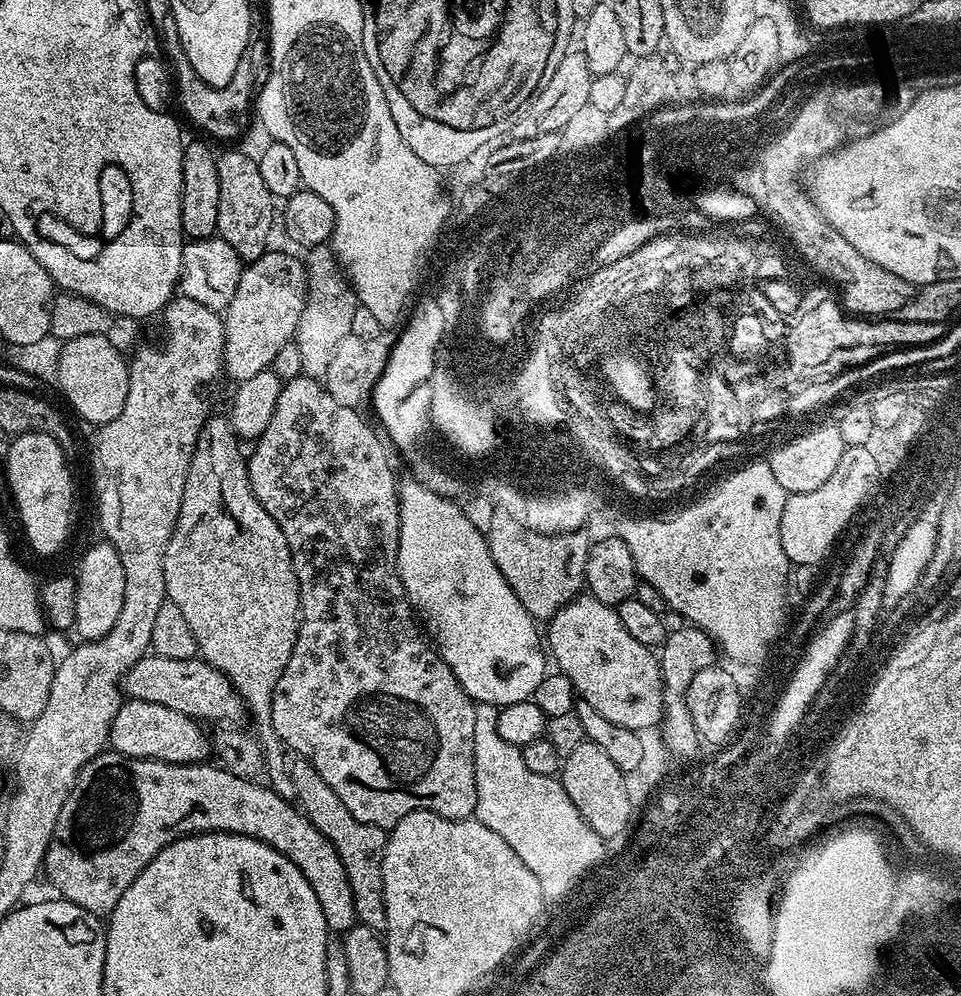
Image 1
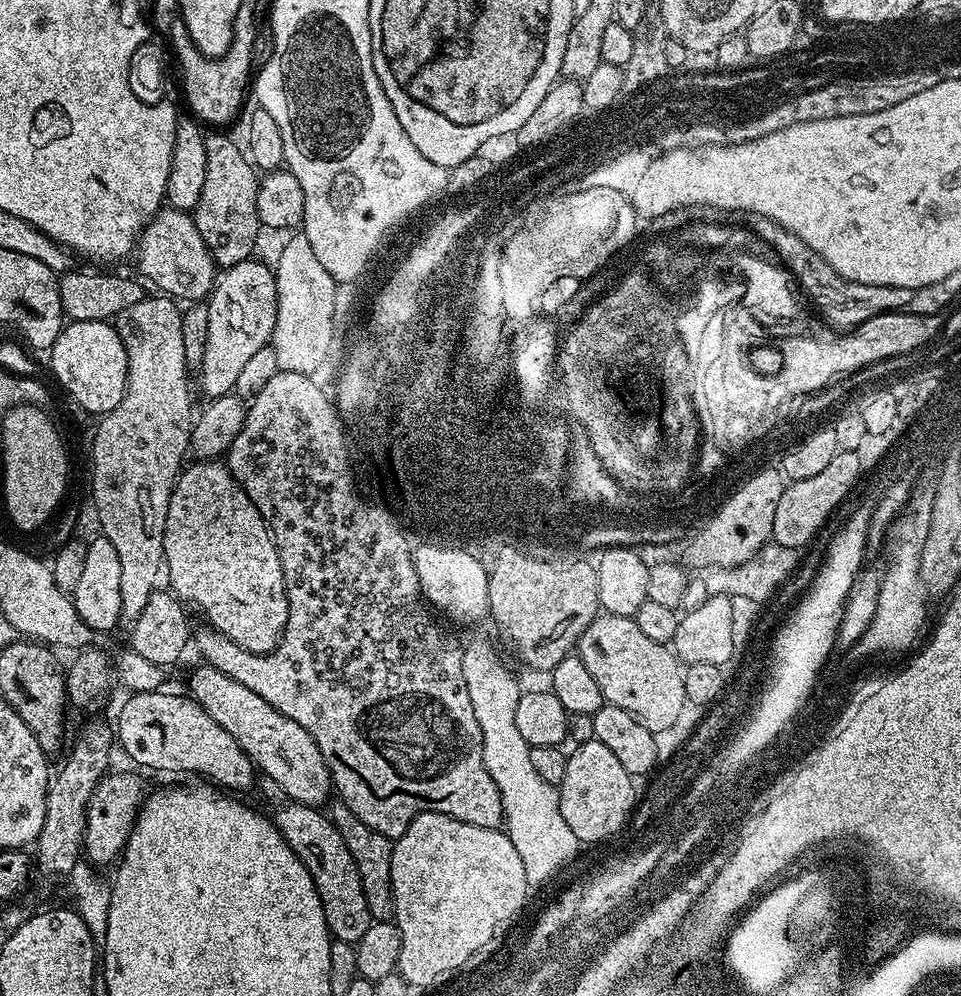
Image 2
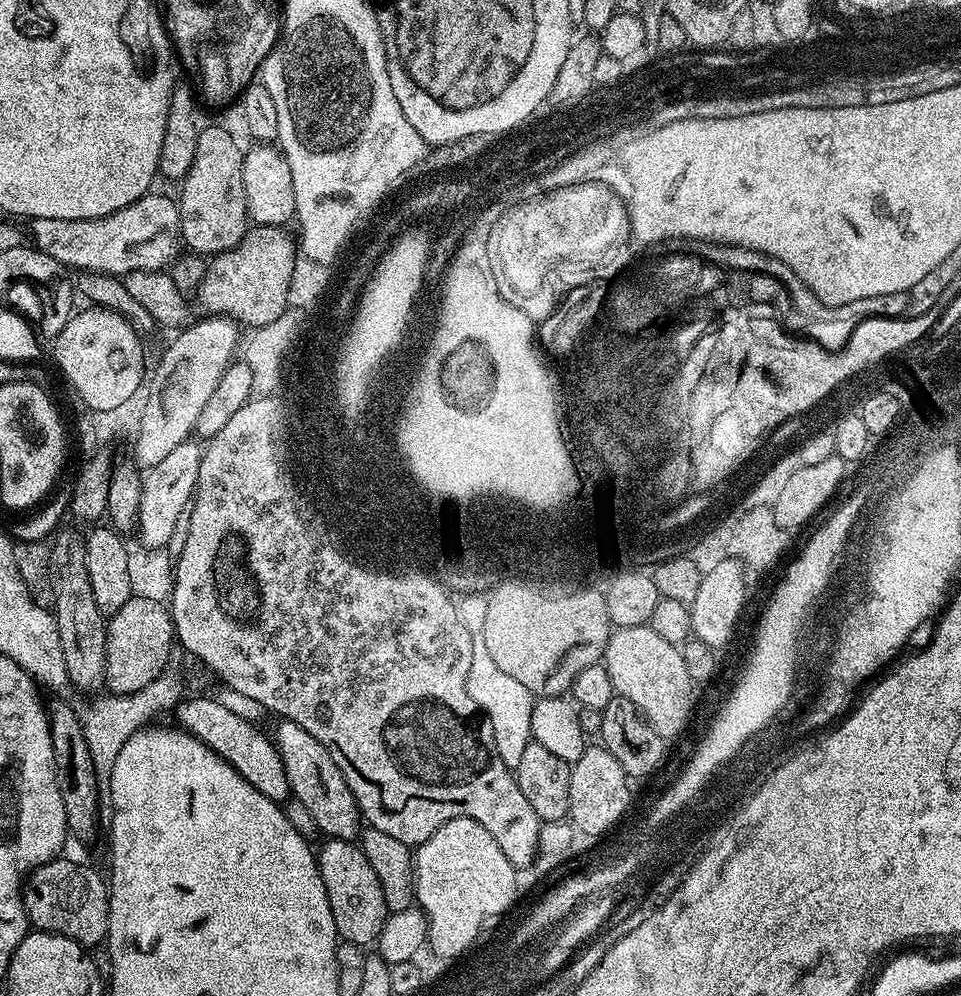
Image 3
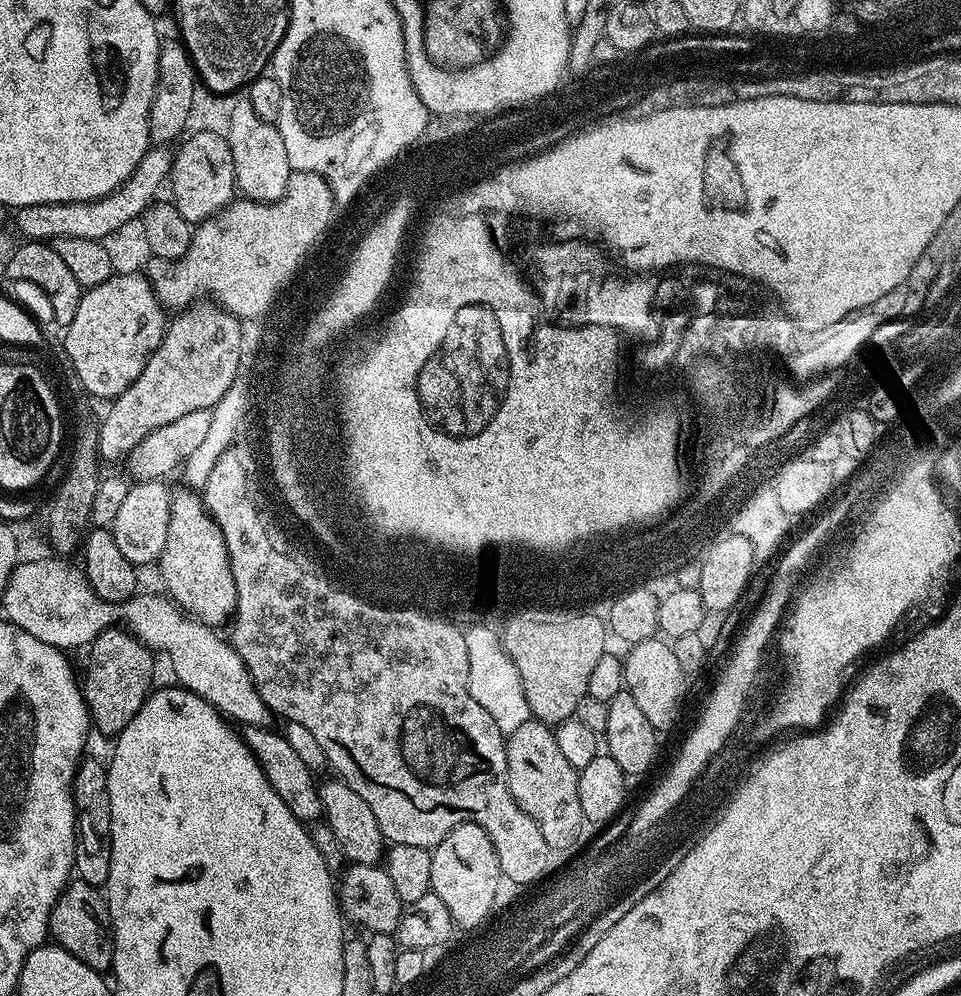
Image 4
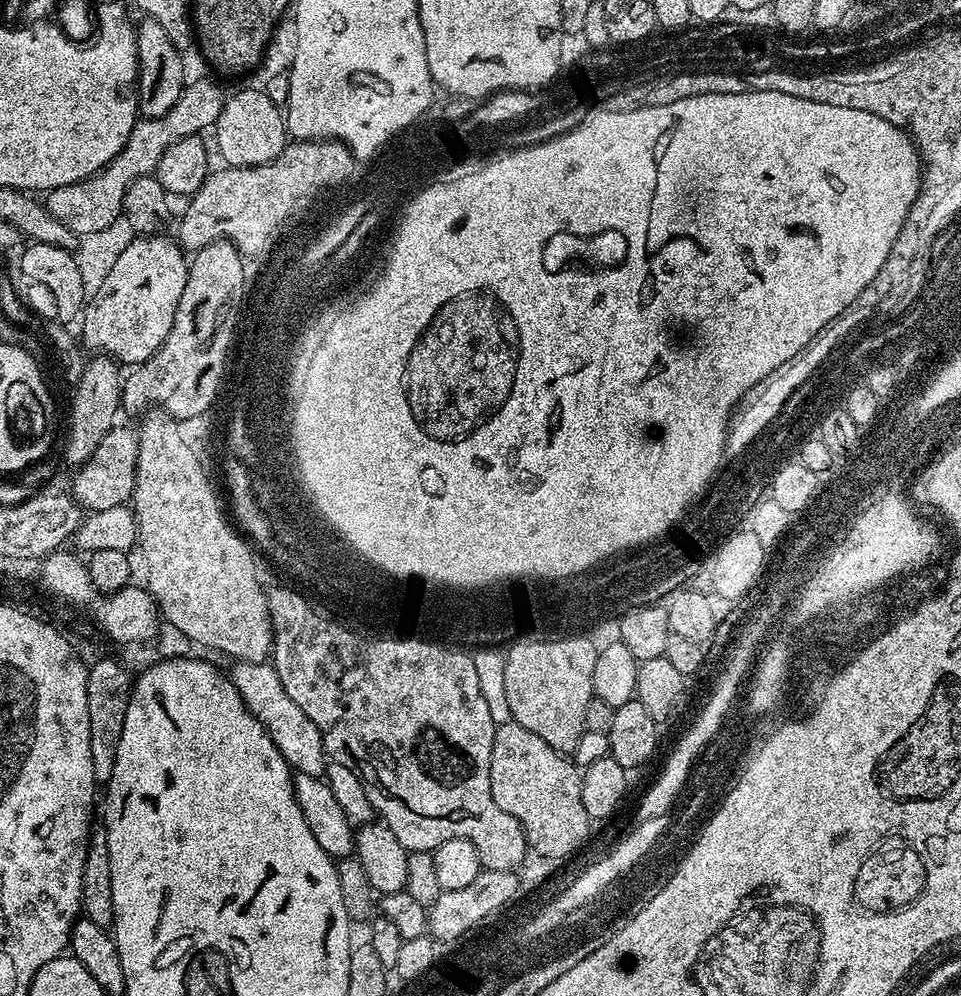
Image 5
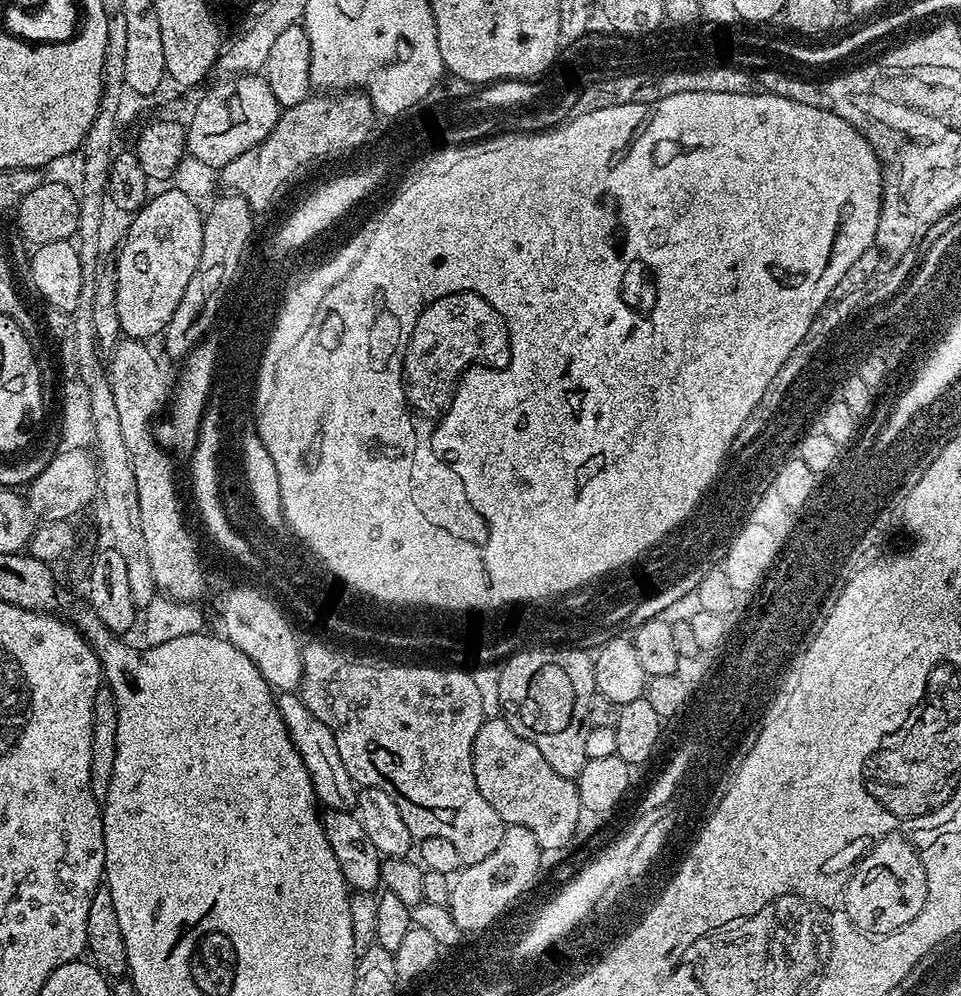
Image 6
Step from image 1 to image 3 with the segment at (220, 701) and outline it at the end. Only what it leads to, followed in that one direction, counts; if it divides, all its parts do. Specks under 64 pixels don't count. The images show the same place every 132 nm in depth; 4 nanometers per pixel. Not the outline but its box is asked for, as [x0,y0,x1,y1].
[272,720,362,840]

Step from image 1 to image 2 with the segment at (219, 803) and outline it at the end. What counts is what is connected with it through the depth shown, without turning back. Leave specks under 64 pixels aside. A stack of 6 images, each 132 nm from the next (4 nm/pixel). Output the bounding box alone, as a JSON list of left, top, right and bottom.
[84,771,374,945]

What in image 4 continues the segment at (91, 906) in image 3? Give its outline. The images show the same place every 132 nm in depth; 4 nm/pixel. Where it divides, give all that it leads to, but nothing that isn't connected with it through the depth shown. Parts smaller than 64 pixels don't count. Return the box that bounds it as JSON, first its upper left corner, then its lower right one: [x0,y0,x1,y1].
[48,878,114,974]

